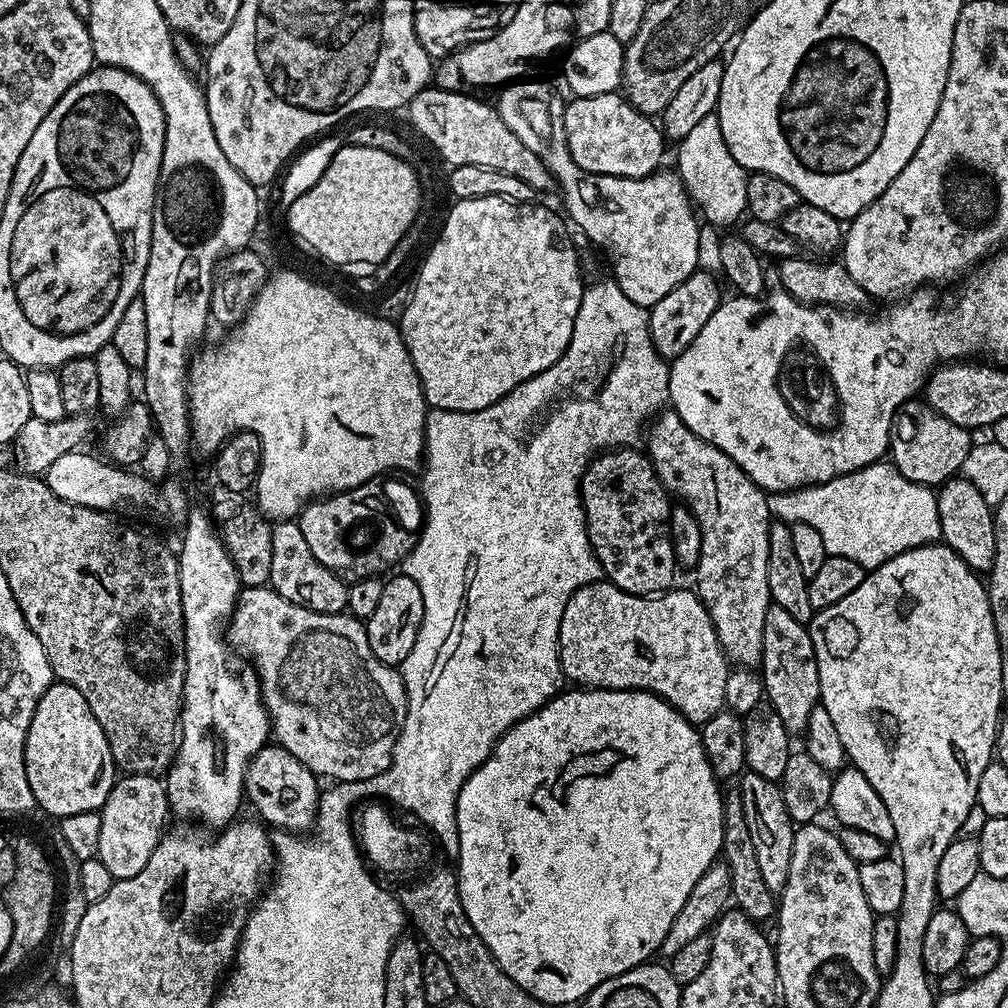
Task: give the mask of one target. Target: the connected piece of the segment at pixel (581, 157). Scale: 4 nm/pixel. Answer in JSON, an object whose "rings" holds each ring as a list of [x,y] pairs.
{"rings":[[[619,91],[569,99],[564,106],[564,129],[574,162],[587,172],[642,178],[661,167],[666,145],[661,125],[633,108]]]}

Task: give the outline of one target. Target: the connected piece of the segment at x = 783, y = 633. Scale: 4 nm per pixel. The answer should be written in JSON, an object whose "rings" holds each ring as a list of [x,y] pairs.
{"rings":[[[771,603],[766,610],[766,626],[762,634],[764,649],[760,668],[764,677],[764,694],[767,703],[774,706],[782,726],[790,734],[807,733],[810,710],[820,703],[820,683],[818,682],[818,662],[814,654],[814,642],[807,627],[798,622],[782,606]]]}

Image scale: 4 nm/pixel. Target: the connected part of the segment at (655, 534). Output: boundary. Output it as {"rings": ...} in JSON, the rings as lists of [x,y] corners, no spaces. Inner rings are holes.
{"rings":[[[616,446],[592,457],[584,477],[580,479],[580,504],[584,508],[586,530],[590,546],[600,563],[601,573],[611,583],[635,596],[655,596],[673,587],[678,573],[676,555],[672,545],[669,493],[660,479],[651,460],[643,451],[635,452],[632,446]]]}

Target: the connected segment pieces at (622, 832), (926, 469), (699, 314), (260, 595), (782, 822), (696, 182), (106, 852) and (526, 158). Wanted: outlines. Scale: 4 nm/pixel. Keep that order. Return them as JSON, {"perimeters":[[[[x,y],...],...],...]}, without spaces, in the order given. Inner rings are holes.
{"perimeters":[[[[576,686],[571,690],[573,692],[561,691],[553,696],[551,700],[544,703],[539,710],[519,720],[496,743],[494,750],[486,758],[486,762],[482,762],[482,766],[478,766],[478,770],[474,770],[474,774],[470,774],[470,778],[464,783],[462,790],[458,794],[458,802],[456,803],[456,825],[458,826],[458,842],[460,843],[458,883],[462,906],[466,910],[466,918],[470,918],[478,938],[482,938],[482,942],[486,942],[486,946],[490,950],[490,954],[498,962],[498,966],[502,966],[502,970],[506,970],[506,974],[510,974],[510,978],[514,982],[518,982],[518,986],[522,986],[522,990],[526,990],[531,996],[538,998],[546,1006],[572,1003],[572,1005],[575,1005],[583,1000],[584,997],[589,996],[602,982],[606,982],[626,970],[637,968],[639,964],[645,963],[651,957],[648,955],[652,951],[656,952],[661,947],[663,939],[666,938],[667,931],[670,930],[671,923],[674,922],[678,912],[682,910],[686,898],[690,895],[690,890],[694,889],[694,884],[698,882],[702,874],[706,873],[706,870],[710,870],[712,864],[717,863],[721,859],[724,846],[724,797],[721,785],[718,783],[714,773],[712,773],[712,767],[706,758],[706,750],[702,746],[702,738],[700,737],[700,728],[695,724],[691,724],[677,708],[667,704],[661,696],[655,696],[652,692],[638,692],[635,690],[618,690],[614,692],[610,688],[585,688],[583,686]]],[[[905,402],[892,417],[892,433],[888,436],[891,463],[910,482],[939,486],[953,479],[963,469],[966,454],[974,443],[973,433],[955,425],[924,402]]],[[[695,271],[686,278],[686,282],[678,282],[662,302],[658,302],[651,308],[648,314],[648,325],[652,341],[656,347],[656,353],[666,361],[673,361],[698,338],[698,330],[710,322],[710,314],[722,302],[720,296],[720,284],[716,281],[717,277],[711,272]]],[[[270,586],[244,588],[240,597],[236,599],[236,609],[232,611],[230,623],[226,628],[226,639],[229,645],[251,665],[256,673],[256,678],[260,682],[260,698],[264,701],[264,709],[268,712],[270,732],[275,743],[286,750],[290,750],[290,754],[294,754],[294,758],[298,758],[298,762],[302,762],[302,766],[309,768],[317,778],[329,776],[329,781],[342,784],[369,780],[388,769],[392,761],[392,751],[396,745],[396,739],[408,713],[408,691],[404,689],[404,677],[393,665],[384,664],[378,658],[374,658],[374,650],[370,650],[368,633],[361,621],[347,614],[338,616],[318,614],[314,610],[294,606],[294,602],[286,602],[286,598],[282,598]]],[[[745,771],[739,777],[738,791],[746,810],[746,826],[750,826],[750,838],[754,842],[754,858],[766,882],[766,890],[779,894],[786,886],[786,878],[790,878],[790,854],[794,850],[793,825],[790,814],[786,810],[784,791],[779,783],[770,778],[762,778],[762,774]]],[[[715,113],[702,118],[686,134],[686,138],[677,145],[675,169],[684,188],[689,194],[689,199],[697,205],[701,215],[705,216],[707,223],[722,228],[722,225],[734,223],[738,216],[747,211],[746,182],[748,181],[747,169],[734,161],[726,146],[723,121]]],[[[121,775],[99,813],[102,835],[98,838],[98,858],[106,862],[106,870],[110,870],[113,881],[134,878],[134,874],[150,862],[150,854],[154,854],[166,832],[164,819],[169,819],[170,809],[165,781],[159,775]]],[[[429,86],[420,91],[411,102],[406,106],[406,113],[412,119],[414,127],[420,131],[420,136],[448,163],[448,166],[461,164],[462,166],[486,166],[490,170],[498,170],[502,174],[514,174],[514,178],[522,178],[522,182],[526,182],[537,193],[544,192],[548,187],[553,187],[554,181],[548,167],[542,162],[542,158],[538,158],[538,154],[534,154],[534,150],[530,150],[526,146],[526,142],[522,142],[522,138],[518,138],[518,134],[514,134],[514,130],[510,130],[510,126],[506,126],[506,122],[500,117],[499,111],[495,107],[492,108],[488,104],[483,104],[480,100],[475,100],[475,95],[469,94],[467,91],[448,92],[444,88]]]]}

